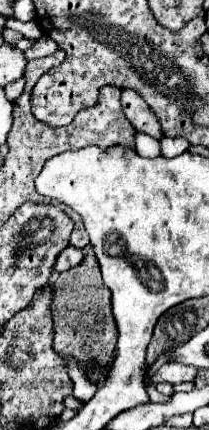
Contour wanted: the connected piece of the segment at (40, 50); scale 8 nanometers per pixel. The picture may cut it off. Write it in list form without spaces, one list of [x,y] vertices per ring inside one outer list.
[[[41,36],[41,38],[37,40],[37,44],[25,52],[25,56],[27,56],[27,60],[33,60],[33,58],[49,56],[49,54],[53,54],[55,50],[57,50],[57,44],[55,44],[53,40],[49,40],[47,36]]]

